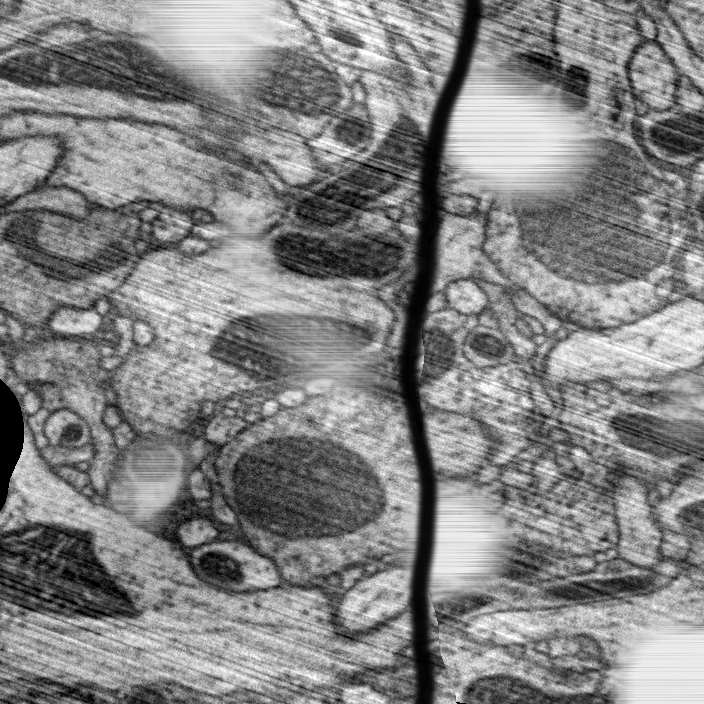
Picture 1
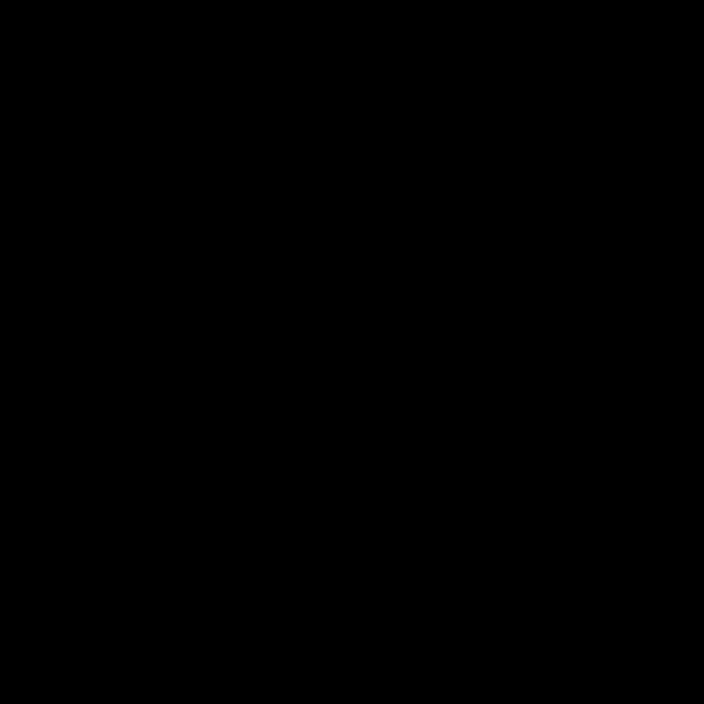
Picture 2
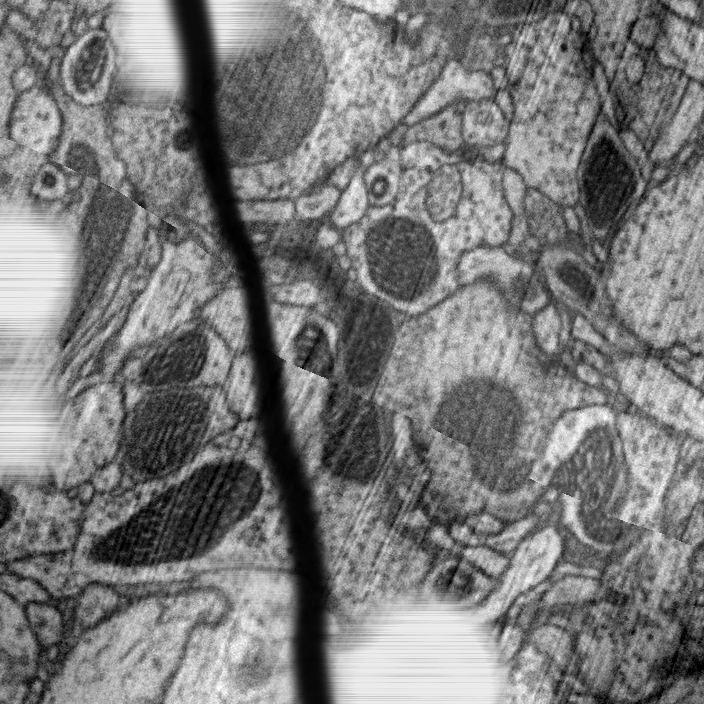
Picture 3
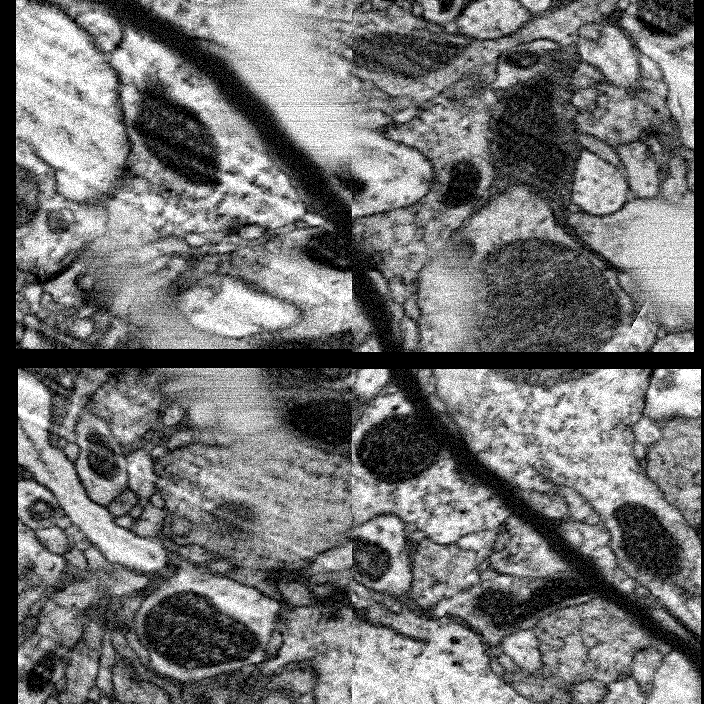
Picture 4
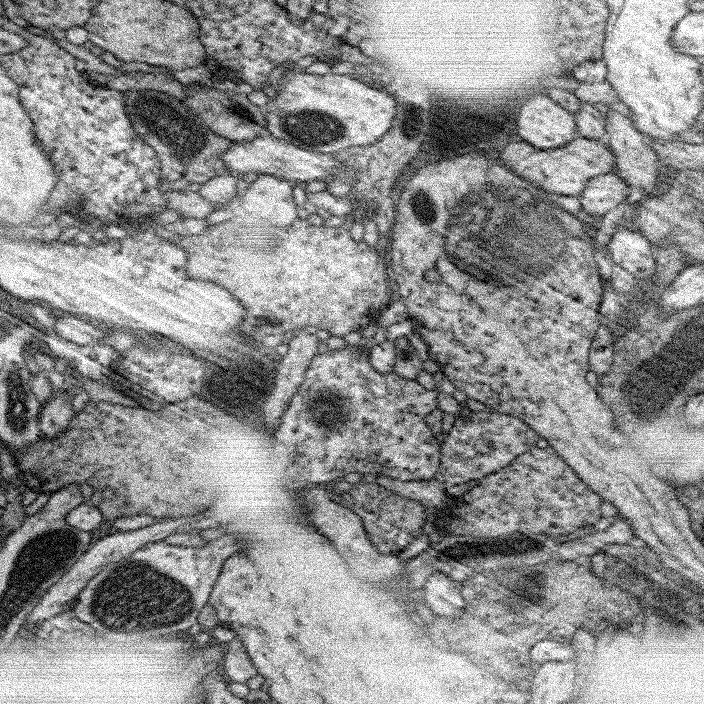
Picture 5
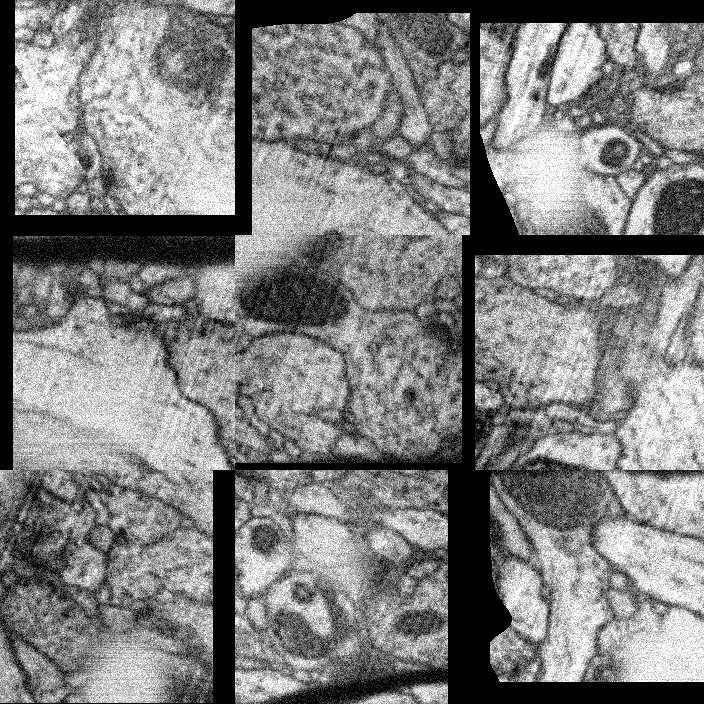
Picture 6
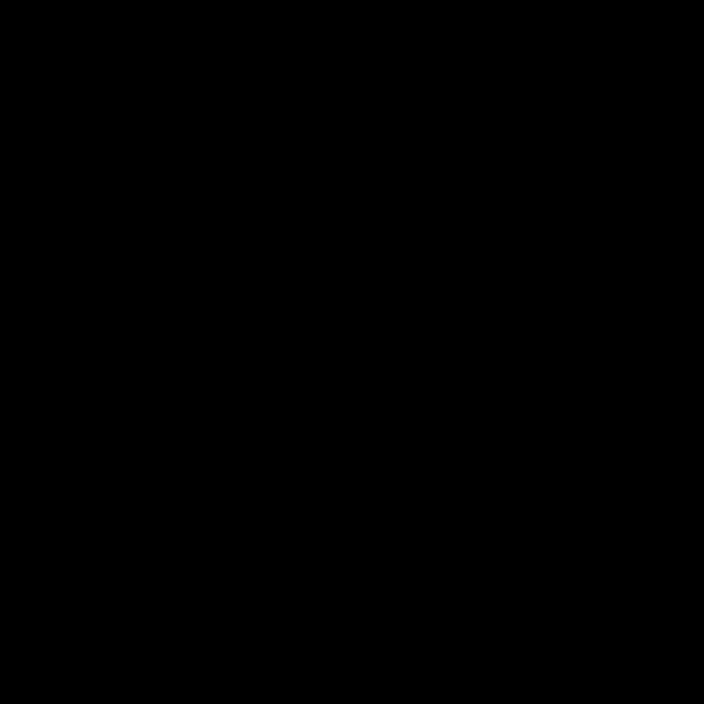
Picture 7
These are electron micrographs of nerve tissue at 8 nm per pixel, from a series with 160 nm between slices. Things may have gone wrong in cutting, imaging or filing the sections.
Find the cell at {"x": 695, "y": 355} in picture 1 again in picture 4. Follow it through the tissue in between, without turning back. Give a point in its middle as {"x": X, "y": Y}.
{"x": 690, "y": 381}

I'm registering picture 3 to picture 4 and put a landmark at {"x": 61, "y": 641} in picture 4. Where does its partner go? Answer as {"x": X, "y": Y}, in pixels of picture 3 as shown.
{"x": 626, "y": 630}

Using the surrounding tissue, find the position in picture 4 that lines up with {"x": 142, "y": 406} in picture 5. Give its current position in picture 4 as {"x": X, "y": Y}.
{"x": 218, "y": 443}

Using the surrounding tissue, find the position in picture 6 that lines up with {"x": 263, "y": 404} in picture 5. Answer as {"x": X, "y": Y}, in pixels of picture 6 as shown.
{"x": 666, "y": 289}

